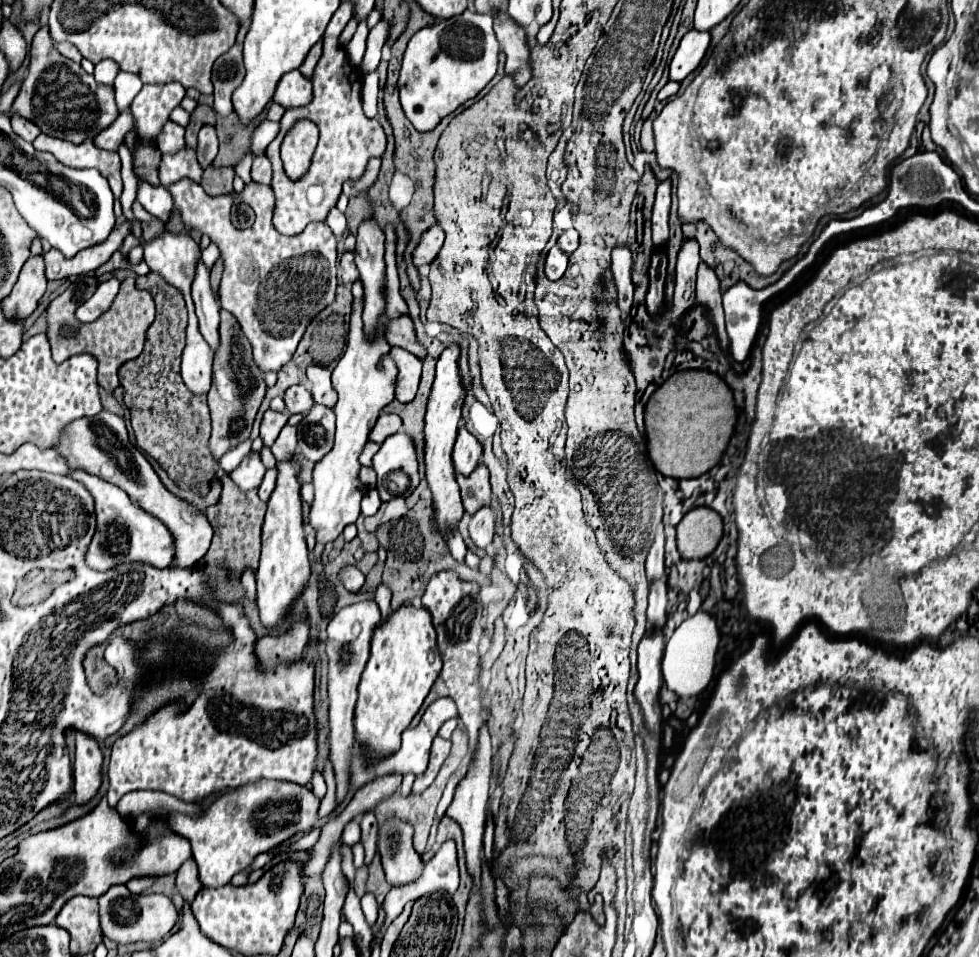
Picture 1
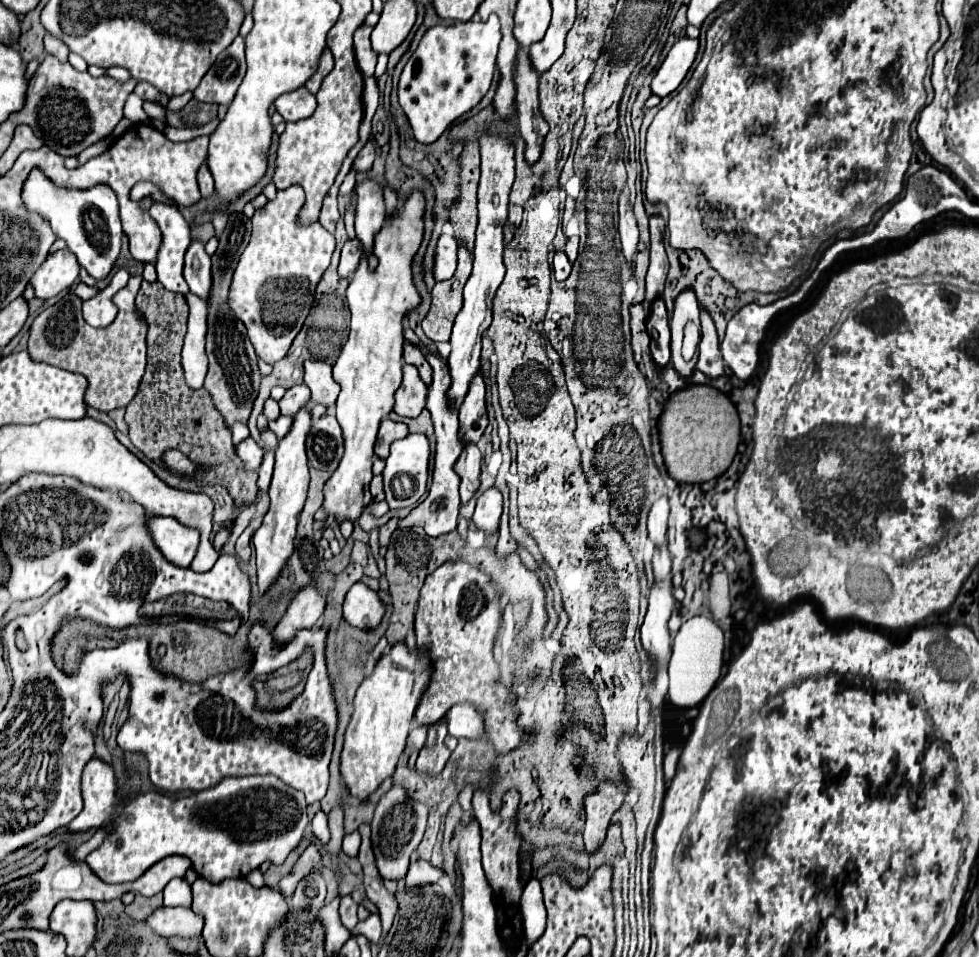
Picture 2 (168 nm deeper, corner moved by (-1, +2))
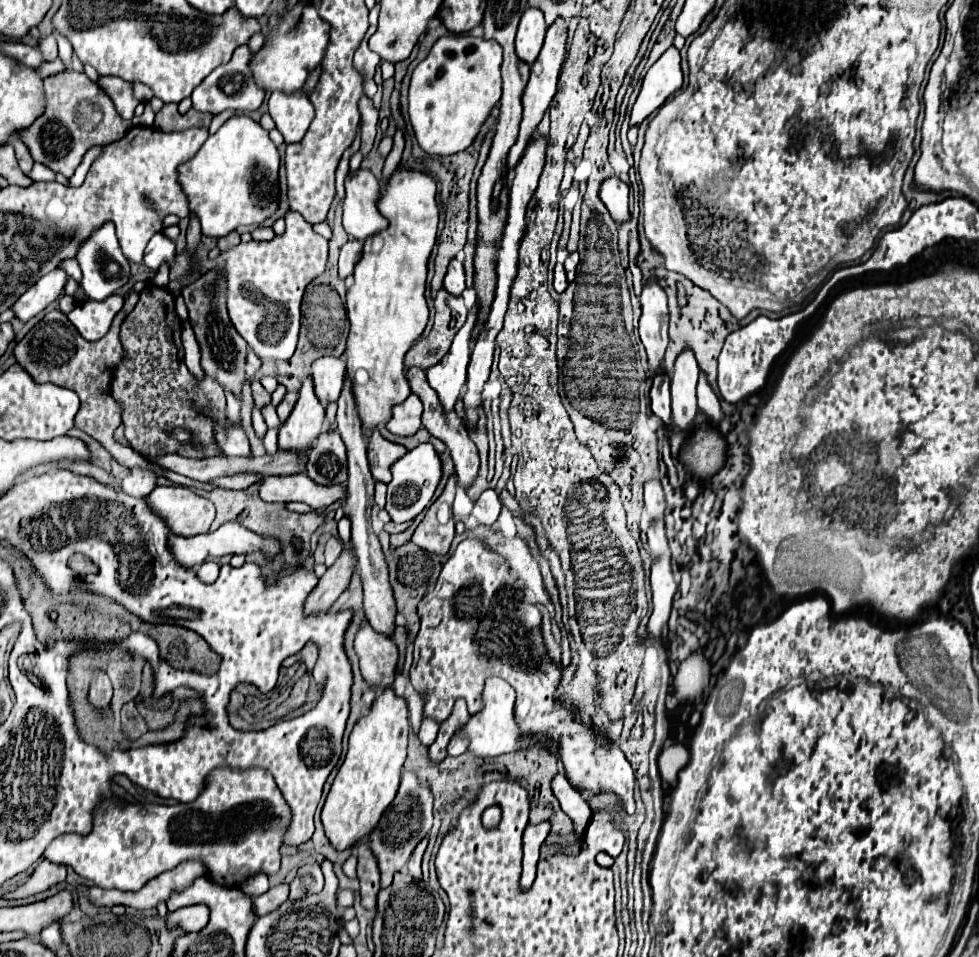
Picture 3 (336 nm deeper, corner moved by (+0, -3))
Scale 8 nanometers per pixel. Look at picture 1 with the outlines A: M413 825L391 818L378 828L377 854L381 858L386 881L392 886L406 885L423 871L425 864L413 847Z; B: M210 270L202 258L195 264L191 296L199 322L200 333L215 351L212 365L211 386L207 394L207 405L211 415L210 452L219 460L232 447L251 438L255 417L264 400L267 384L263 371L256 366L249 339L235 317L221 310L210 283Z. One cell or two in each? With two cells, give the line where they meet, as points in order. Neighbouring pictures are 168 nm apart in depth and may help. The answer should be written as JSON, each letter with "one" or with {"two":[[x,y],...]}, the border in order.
{"A":"one","B":{"two":[[221,310],[218,324],[218,346],[215,352]]}}

